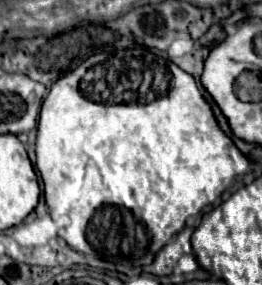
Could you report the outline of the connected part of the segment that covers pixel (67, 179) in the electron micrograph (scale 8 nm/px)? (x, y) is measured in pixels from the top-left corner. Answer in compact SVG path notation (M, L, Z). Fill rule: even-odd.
M136 47L136 49L124 49L124 51L112 51L112 53L96 53L88 57L84 63L80 63L76 69L66 73L64 77L60 77L50 87L50 93L42 103L40 121L38 121L36 167L42 175L44 199L46 199L50 217L58 227L58 237L62 237L74 251L138 269L138 267L150 265L156 259L156 253L184 227L188 217L198 215L204 207L212 205L232 185L232 181L236 179L232 149L236 149L232 139L218 125L212 105L204 99L202 91L198 91L194 77L178 69L178 65L174 65L172 61L158 57L148 49Z

